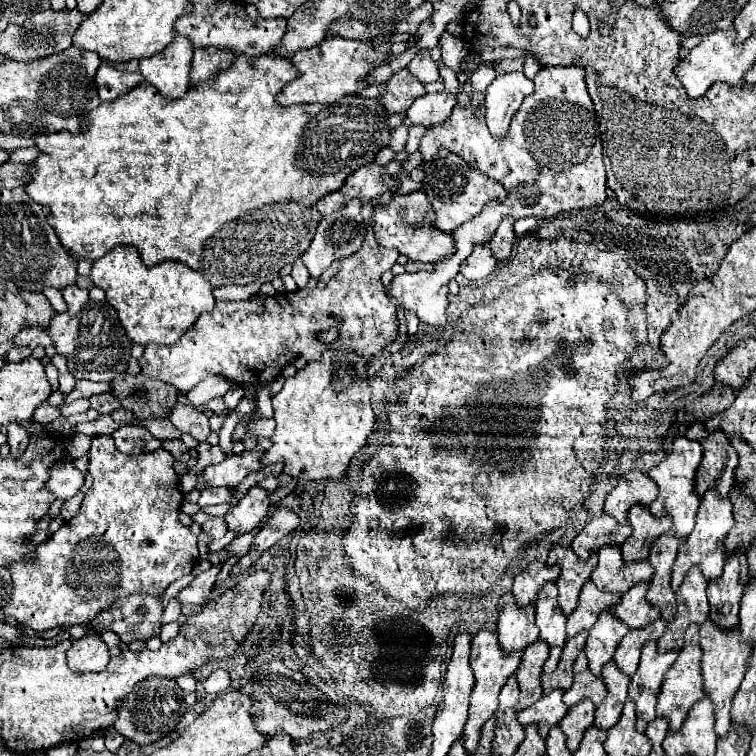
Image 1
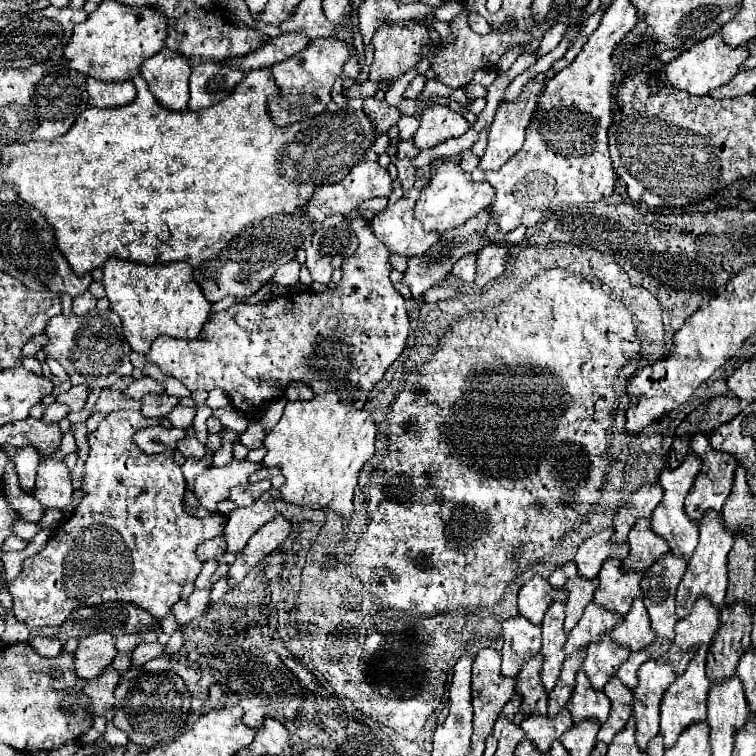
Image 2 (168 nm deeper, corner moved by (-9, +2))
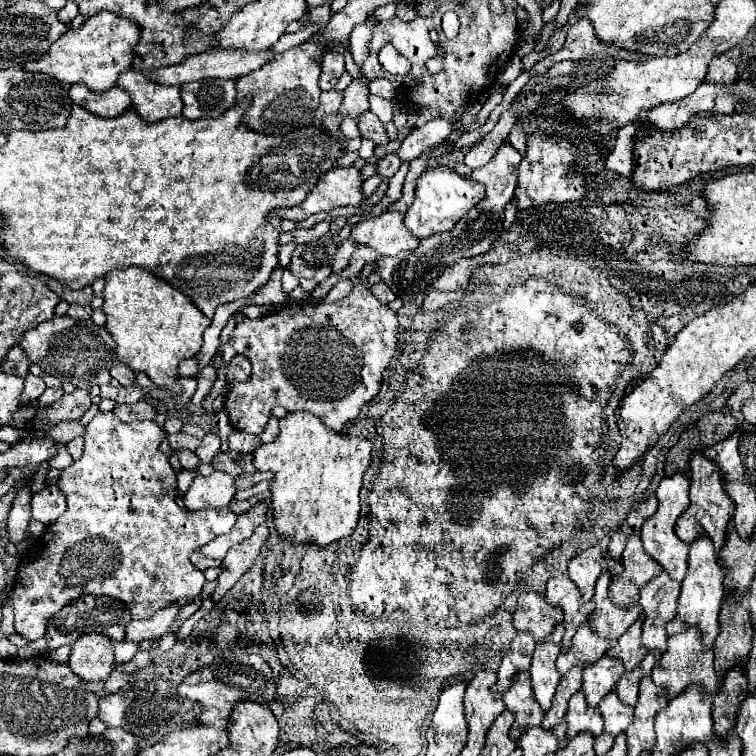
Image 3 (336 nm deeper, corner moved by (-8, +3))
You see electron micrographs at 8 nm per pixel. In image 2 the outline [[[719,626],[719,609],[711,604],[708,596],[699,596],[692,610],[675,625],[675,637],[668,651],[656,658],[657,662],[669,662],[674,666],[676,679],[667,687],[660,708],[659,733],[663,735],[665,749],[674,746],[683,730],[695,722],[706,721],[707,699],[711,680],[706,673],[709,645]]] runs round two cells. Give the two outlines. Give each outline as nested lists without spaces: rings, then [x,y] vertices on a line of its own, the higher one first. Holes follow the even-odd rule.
[[[699,596],[692,610],[675,625],[675,637],[668,651],[656,658],[657,662],[669,662],[676,675],[686,671],[702,644],[711,645],[719,626],[719,609],[711,604],[708,596]]]
[[[700,645],[696,655],[688,663],[686,671],[683,671],[683,674],[676,675],[676,679],[667,687],[664,697],[662,697],[659,733],[663,735],[665,749],[674,746],[675,742],[678,741],[678,737],[681,737],[683,730],[688,728],[690,724],[706,721],[707,699],[711,685],[711,680],[709,680],[706,673],[708,651],[709,645]]]

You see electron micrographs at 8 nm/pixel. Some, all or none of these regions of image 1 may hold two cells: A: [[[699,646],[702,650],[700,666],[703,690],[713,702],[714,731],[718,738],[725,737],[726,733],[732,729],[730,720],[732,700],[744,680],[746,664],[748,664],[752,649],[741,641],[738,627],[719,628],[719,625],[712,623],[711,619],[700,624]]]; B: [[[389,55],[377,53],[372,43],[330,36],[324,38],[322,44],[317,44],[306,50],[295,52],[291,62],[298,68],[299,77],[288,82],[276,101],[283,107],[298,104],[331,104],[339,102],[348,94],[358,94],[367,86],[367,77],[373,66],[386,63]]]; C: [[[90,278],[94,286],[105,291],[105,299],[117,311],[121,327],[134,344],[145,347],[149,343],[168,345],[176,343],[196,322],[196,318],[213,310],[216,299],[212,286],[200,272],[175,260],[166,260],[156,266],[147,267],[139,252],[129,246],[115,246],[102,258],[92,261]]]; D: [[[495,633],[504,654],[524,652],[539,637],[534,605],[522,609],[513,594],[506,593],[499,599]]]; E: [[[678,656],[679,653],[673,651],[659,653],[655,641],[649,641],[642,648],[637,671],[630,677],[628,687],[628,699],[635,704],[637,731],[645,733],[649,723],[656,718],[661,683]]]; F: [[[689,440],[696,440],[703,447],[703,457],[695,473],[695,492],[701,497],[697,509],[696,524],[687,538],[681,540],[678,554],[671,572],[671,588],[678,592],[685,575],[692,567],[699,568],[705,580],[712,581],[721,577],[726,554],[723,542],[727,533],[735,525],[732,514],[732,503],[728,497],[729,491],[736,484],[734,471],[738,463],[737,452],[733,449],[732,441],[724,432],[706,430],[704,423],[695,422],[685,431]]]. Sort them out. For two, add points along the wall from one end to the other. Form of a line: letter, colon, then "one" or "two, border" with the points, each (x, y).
A: one
B: one
C: one
D: one
E: one
F: two, border (702, 497), (707, 490), (714, 490), (721, 497), (727, 497)

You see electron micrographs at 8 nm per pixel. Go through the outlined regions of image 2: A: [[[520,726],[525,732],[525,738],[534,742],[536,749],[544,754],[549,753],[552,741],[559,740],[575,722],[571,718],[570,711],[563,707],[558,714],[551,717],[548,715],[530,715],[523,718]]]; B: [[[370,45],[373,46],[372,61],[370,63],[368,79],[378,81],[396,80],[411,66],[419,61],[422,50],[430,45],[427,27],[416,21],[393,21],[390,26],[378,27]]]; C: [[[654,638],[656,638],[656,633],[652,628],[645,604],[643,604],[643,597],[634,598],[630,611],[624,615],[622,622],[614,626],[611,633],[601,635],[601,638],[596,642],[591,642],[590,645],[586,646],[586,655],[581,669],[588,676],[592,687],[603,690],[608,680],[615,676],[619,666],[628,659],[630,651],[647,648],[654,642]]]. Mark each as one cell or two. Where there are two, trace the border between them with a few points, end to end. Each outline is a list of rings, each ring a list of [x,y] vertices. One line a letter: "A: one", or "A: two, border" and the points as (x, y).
A: one
B: one
C: two, border (608, 635), (615, 641), (626, 645), (630, 650)

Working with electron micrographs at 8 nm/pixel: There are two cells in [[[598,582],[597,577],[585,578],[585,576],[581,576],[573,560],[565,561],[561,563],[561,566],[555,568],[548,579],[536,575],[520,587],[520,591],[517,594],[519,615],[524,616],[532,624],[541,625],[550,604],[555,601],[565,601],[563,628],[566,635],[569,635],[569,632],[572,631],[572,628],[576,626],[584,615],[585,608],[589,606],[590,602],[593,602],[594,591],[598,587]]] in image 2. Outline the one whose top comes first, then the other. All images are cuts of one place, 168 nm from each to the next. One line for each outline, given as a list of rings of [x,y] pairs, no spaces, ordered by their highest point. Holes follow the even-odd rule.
[[[573,560],[561,563],[561,566],[555,568],[547,580],[554,588],[567,590],[563,628],[566,635],[569,635],[569,632],[584,615],[585,608],[589,606],[590,602],[593,602],[594,591],[598,587],[599,581],[597,577],[585,578],[585,576],[581,576]]]
[[[536,575],[520,587],[517,594],[519,615],[532,624],[541,625],[550,604],[567,600],[565,588],[554,588],[547,578]]]

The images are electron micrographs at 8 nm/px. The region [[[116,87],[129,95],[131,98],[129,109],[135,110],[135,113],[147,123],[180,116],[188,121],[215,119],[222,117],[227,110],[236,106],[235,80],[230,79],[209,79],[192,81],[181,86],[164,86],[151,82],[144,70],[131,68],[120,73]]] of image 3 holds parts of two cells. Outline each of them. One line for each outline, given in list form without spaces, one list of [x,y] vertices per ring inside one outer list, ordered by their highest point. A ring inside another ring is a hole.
[[[131,68],[120,73],[116,87],[129,95],[129,109],[135,110],[147,123],[182,116],[180,86],[164,86],[151,82],[144,70]]]
[[[209,79],[180,86],[182,116],[188,121],[215,119],[236,106],[235,80]]]

